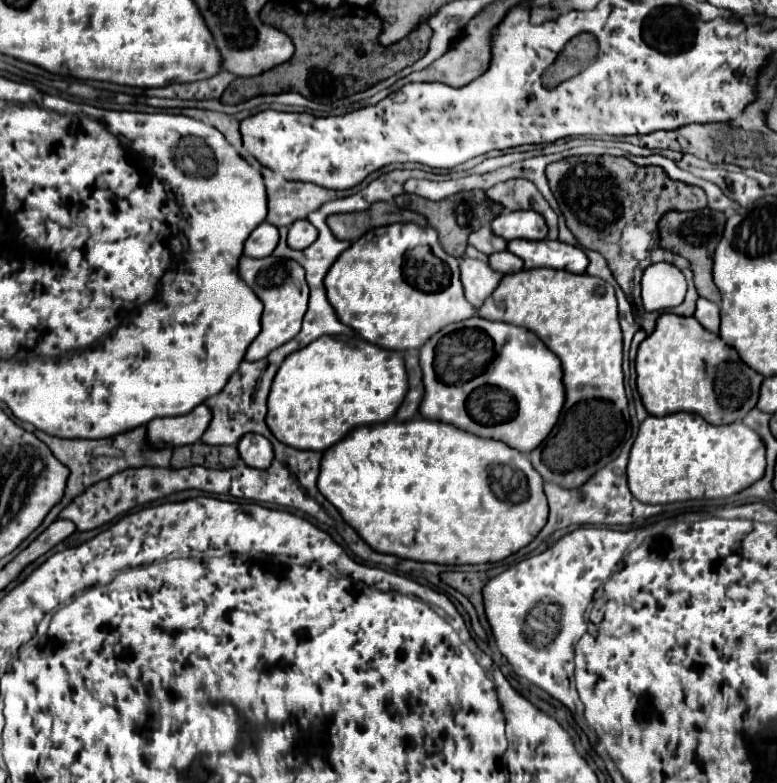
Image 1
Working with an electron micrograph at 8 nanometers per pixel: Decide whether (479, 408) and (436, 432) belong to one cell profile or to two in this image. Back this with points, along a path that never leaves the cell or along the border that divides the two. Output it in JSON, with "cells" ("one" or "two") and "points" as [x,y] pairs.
{"cells":"two","points":[[418,415],[429,420],[451,423],[453,426],[470,433],[475,433],[480,437],[503,441],[506,445],[529,454]]}

